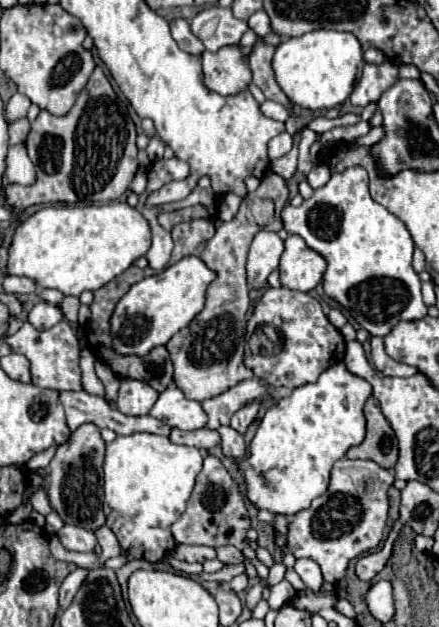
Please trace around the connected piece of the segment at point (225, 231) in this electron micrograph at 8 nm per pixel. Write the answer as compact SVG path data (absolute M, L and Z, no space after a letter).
M240 212L234 220L230 222L218 222L216 226L216 234L208 240L204 252L200 254L200 258L206 262L208 268L216 270L218 278L208 286L208 300L204 310L194 318L194 322L190 322L190 326L182 328L178 334L174 334L174 338L166 344L170 358L174 362L174 384L186 394L186 398L196 400L196 402L204 402L206 398L218 396L224 390L228 390L230 386L238 384L244 378L250 378L250 370L244 366L242 356L244 352L238 348L244 348L244 332L246 332L246 310L250 304L248 298L248 286L246 286L246 254L250 248L250 242L254 238L254 234L260 230L260 226L252 226L250 220L244 216L244 212Z

